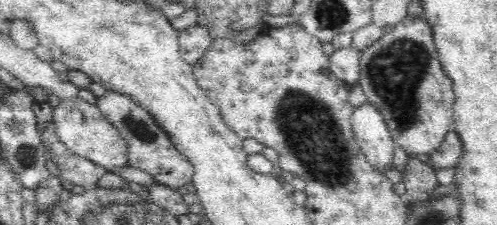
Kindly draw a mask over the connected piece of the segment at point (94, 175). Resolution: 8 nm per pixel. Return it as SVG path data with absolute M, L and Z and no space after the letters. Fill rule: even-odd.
M51 121L47 124L47 128L41 131L41 141L46 150L52 154L51 159L60 168L60 175L73 184L87 188L96 187L96 183L107 173L106 168L70 151L58 140L56 133L52 130L53 126L54 123Z

